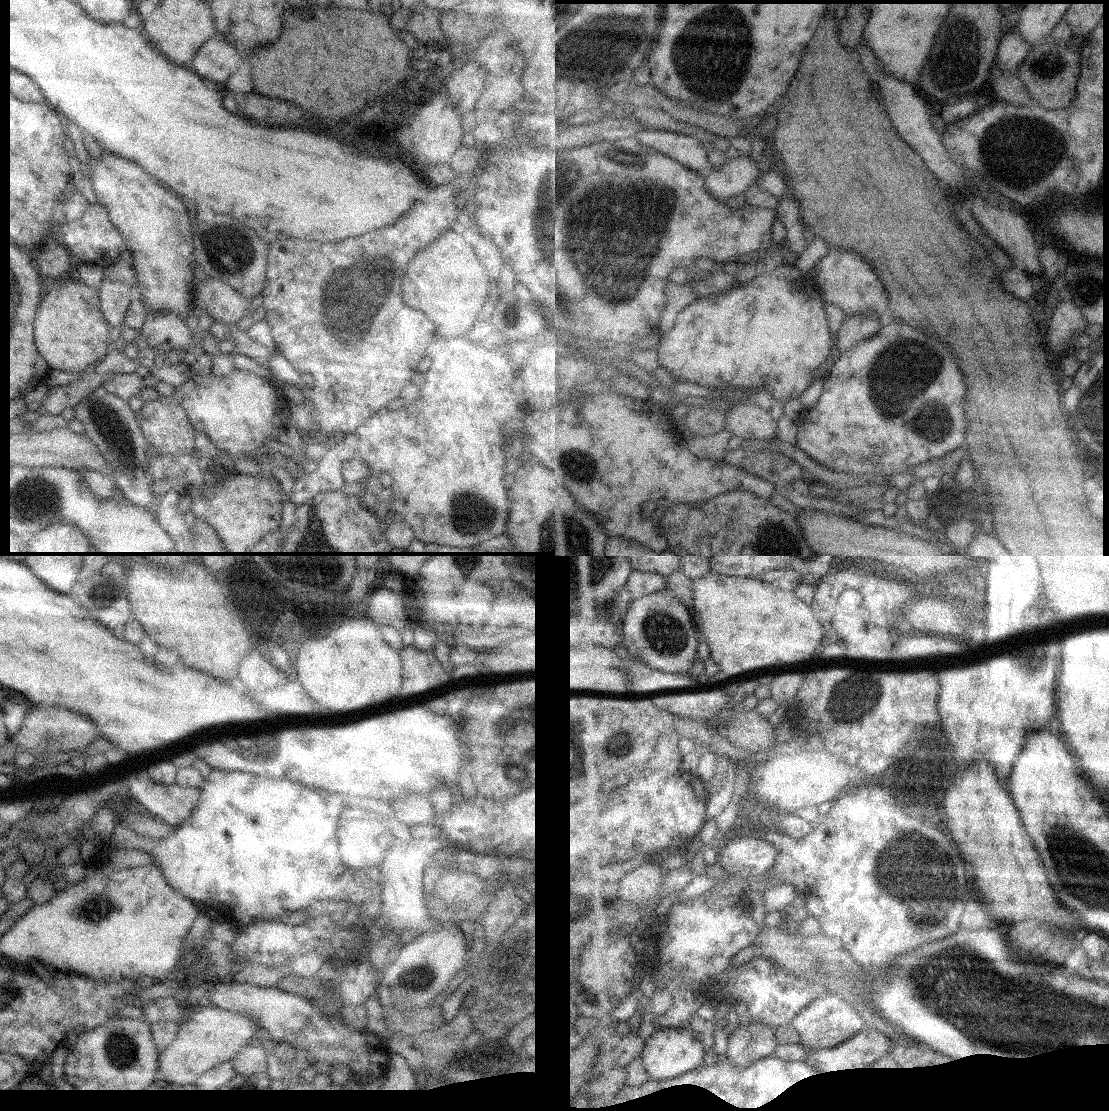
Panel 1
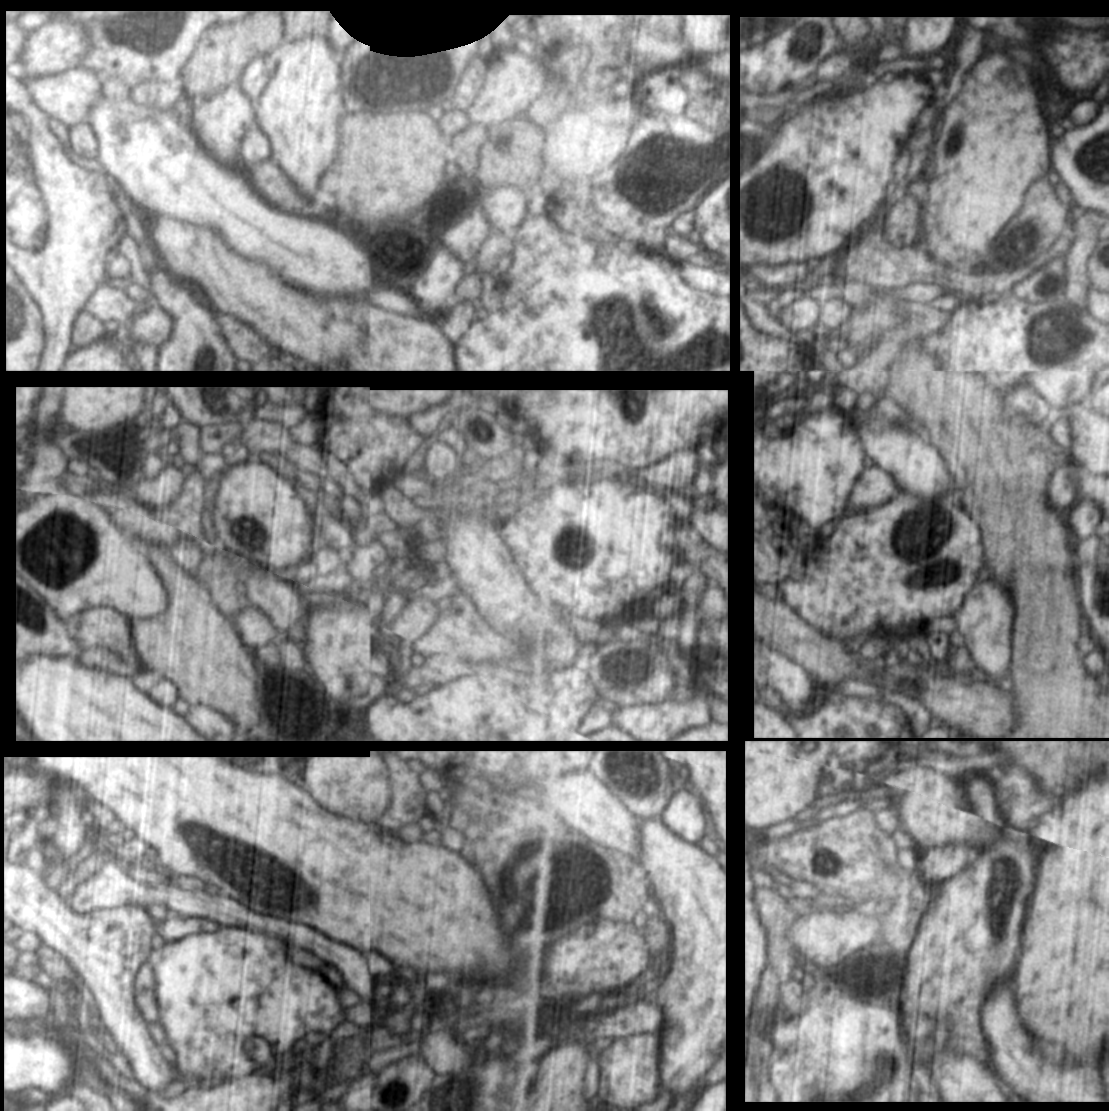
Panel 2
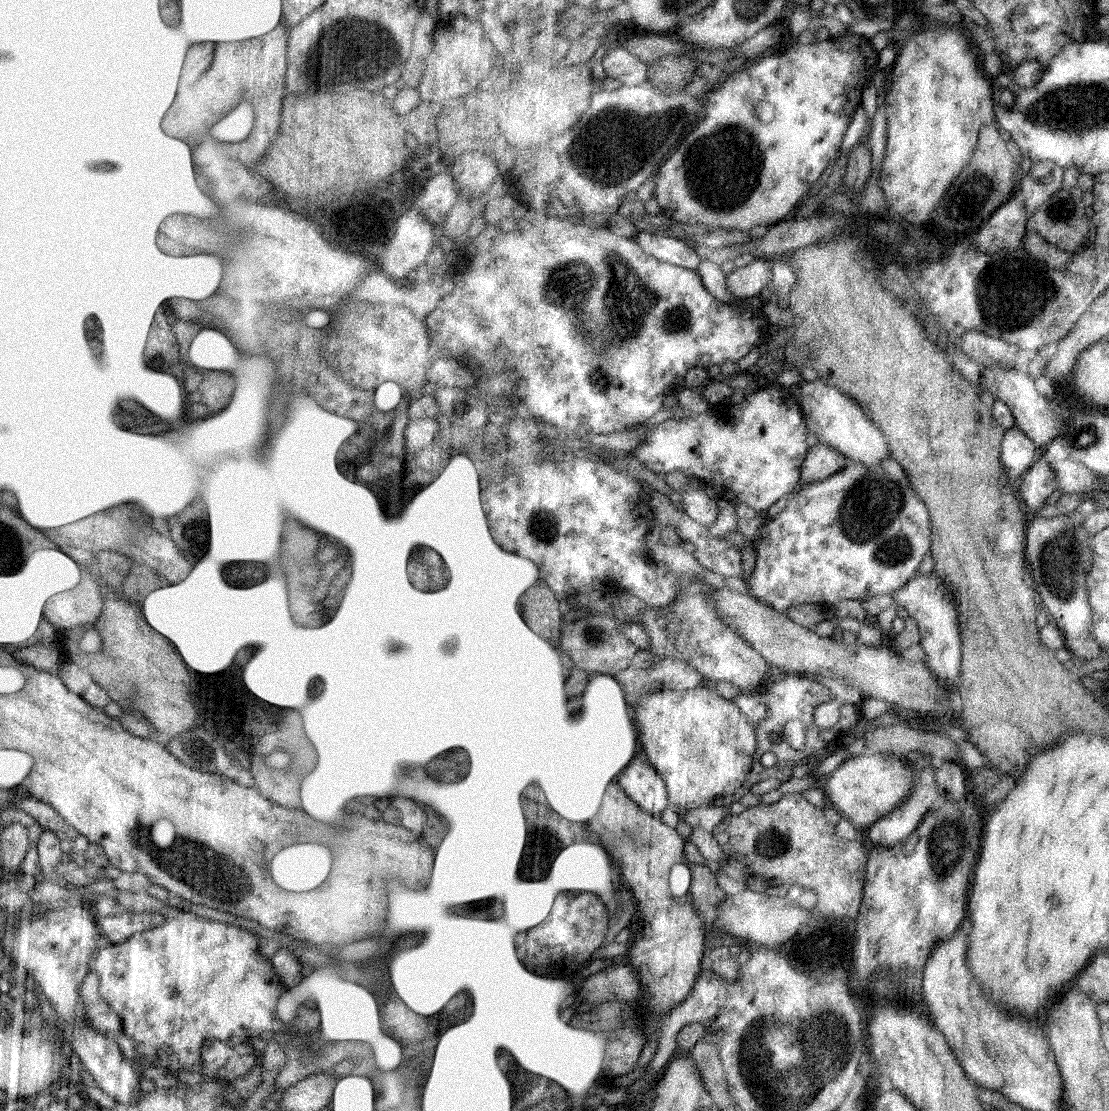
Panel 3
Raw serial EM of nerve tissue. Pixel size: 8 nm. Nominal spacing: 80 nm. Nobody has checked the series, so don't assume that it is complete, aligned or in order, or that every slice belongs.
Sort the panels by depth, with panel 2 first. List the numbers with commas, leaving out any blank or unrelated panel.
2, 3, 1

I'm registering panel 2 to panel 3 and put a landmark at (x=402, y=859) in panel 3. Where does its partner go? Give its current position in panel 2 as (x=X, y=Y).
(x=442, y=882)

